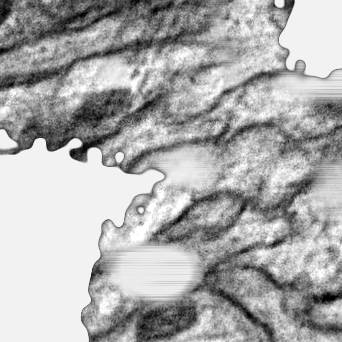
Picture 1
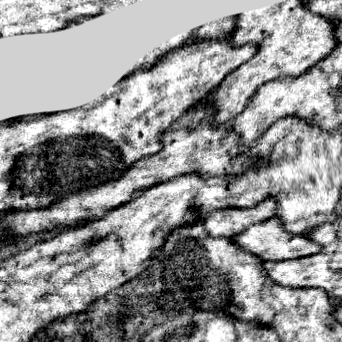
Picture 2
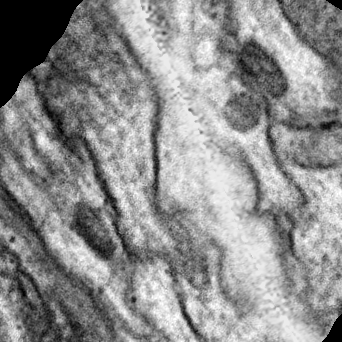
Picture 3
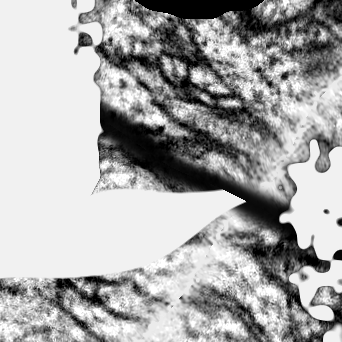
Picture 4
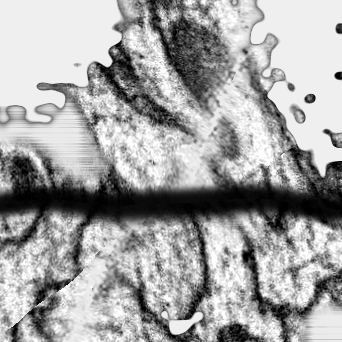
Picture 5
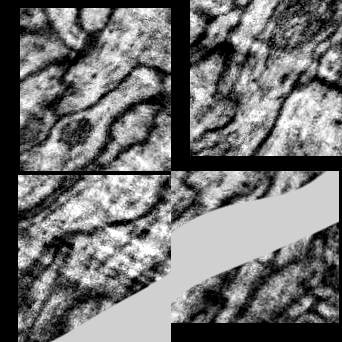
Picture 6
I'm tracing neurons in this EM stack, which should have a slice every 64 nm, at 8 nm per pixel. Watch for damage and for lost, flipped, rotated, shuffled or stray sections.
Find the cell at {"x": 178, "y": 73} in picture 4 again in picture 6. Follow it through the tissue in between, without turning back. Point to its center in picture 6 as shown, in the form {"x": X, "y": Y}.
{"x": 331, "y": 304}

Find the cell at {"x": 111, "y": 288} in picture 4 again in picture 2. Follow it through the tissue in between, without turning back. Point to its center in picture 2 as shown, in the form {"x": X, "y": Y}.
{"x": 226, "y": 224}

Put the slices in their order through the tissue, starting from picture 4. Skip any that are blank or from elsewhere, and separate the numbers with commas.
4, 6, 3, 1, 5, 2

